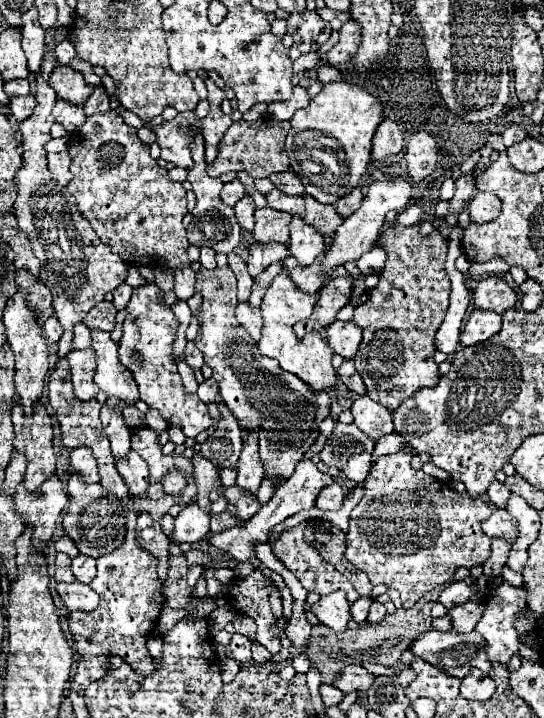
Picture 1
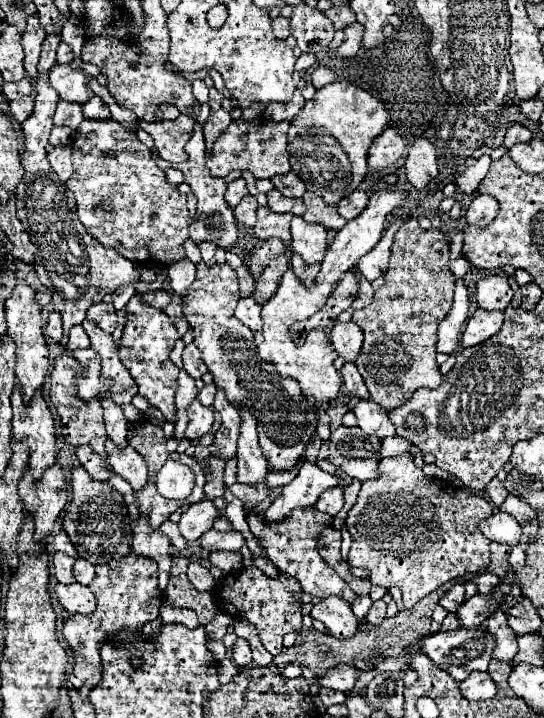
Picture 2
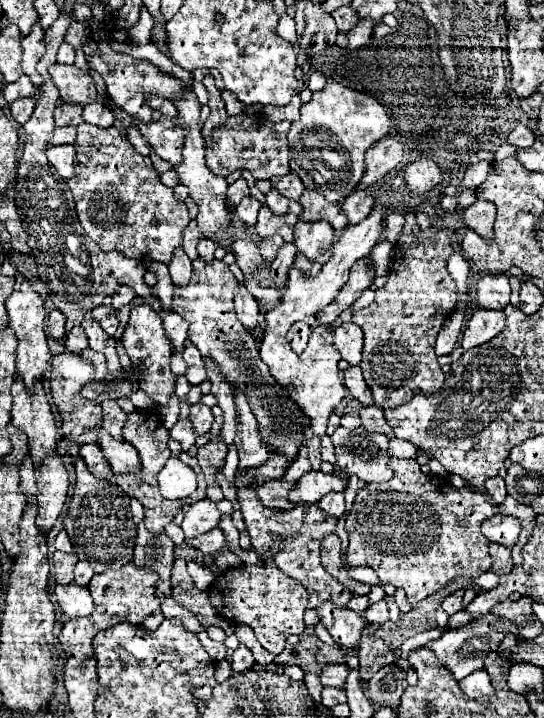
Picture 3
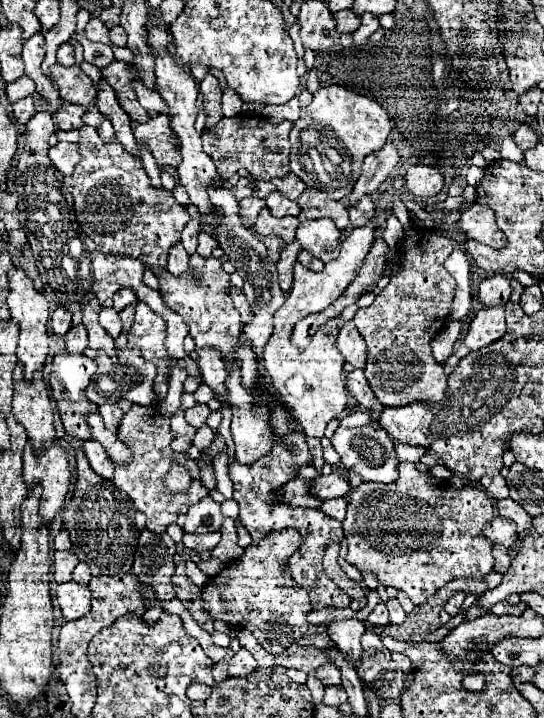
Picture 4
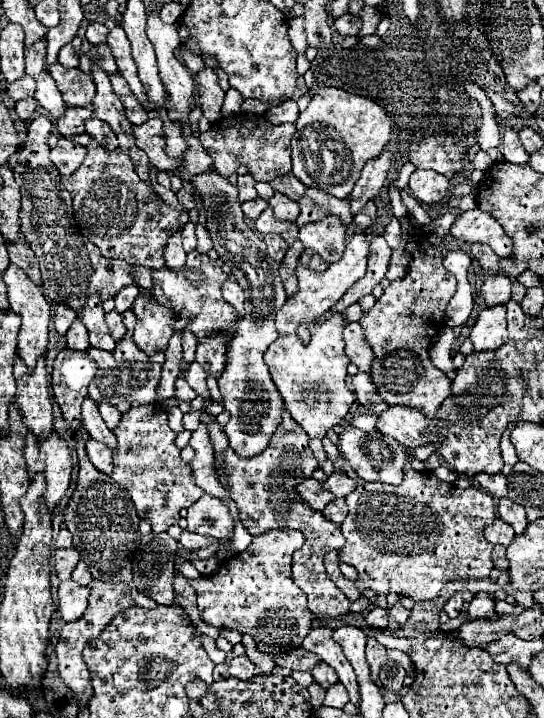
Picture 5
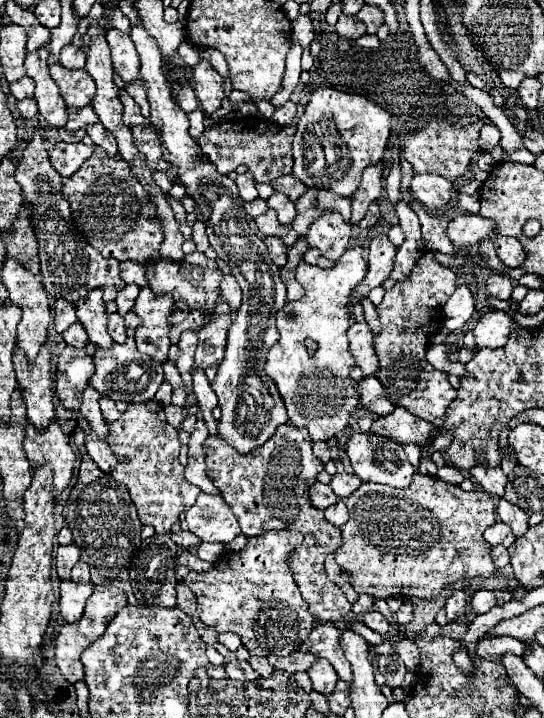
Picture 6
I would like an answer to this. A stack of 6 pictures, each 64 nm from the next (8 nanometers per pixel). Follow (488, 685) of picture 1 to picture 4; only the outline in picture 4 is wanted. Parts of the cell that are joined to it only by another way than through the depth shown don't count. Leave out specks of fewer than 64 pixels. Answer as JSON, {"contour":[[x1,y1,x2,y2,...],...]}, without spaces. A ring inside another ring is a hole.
{"contour":[[468,674,468,676,464,676,462,686,468,692,482,692,484,690,484,676,482,674]]}

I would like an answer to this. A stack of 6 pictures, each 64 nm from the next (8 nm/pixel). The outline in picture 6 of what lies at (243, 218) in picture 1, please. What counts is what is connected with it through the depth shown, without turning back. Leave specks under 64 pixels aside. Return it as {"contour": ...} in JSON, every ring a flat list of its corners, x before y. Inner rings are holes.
{"contour":[[256,198,256,200,252,200,252,202,246,202,246,204,244,204,244,210,246,210,252,218,256,218,256,216,260,216,260,214,264,214,264,212,268,210,268,204,266,204,266,200]]}

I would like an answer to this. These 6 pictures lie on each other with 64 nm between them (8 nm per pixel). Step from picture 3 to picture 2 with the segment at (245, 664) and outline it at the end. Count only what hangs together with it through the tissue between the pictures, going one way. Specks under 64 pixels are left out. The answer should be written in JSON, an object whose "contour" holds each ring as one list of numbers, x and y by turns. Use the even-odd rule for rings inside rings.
{"contour":[[238,638,236,644,232,646,232,660,240,666,246,668,252,662,252,652,250,652,250,644,244,638]]}

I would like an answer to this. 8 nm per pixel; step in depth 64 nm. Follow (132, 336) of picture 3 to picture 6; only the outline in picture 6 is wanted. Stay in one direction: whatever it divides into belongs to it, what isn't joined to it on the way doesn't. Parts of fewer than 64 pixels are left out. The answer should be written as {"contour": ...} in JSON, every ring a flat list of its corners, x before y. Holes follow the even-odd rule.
{"contour":[[148,286,140,290,140,296,134,304,134,312,142,320,142,324,134,332,138,350,152,356,158,362,166,362,168,356,172,310,174,300,170,296,156,296]]}

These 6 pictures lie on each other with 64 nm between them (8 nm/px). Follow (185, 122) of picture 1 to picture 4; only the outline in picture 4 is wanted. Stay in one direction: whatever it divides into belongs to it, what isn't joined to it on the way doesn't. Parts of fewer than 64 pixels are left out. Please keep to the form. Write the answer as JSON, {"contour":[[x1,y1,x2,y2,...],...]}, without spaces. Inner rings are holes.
{"contour":[[160,114,144,124,132,122,132,132,136,140,144,142,158,164,178,166,180,164,180,148,178,148,178,136,170,128,170,116]]}

